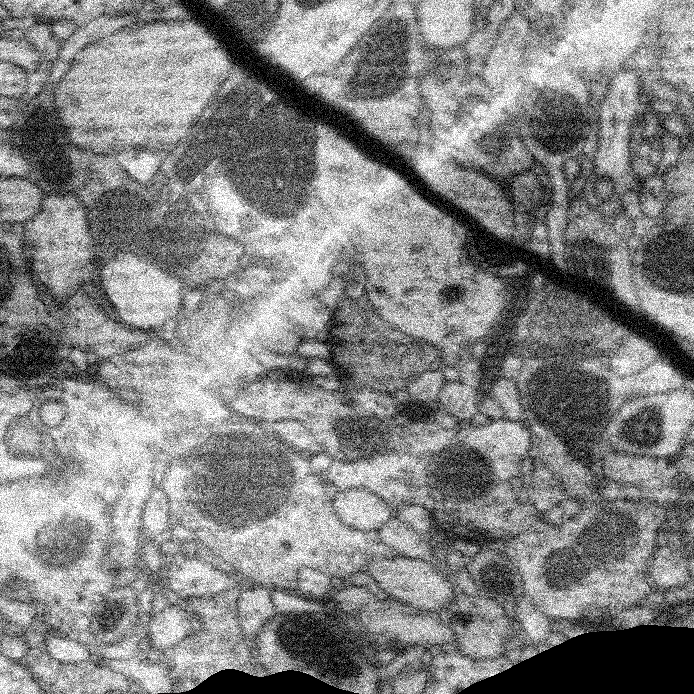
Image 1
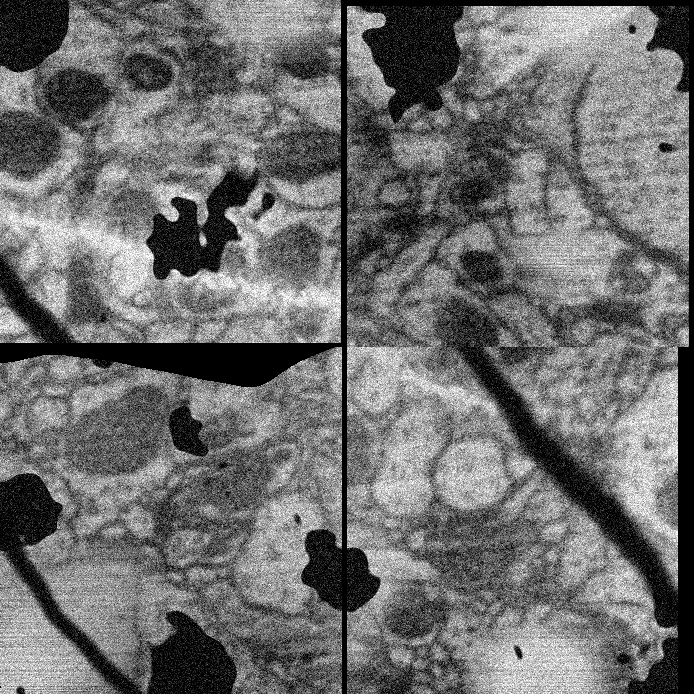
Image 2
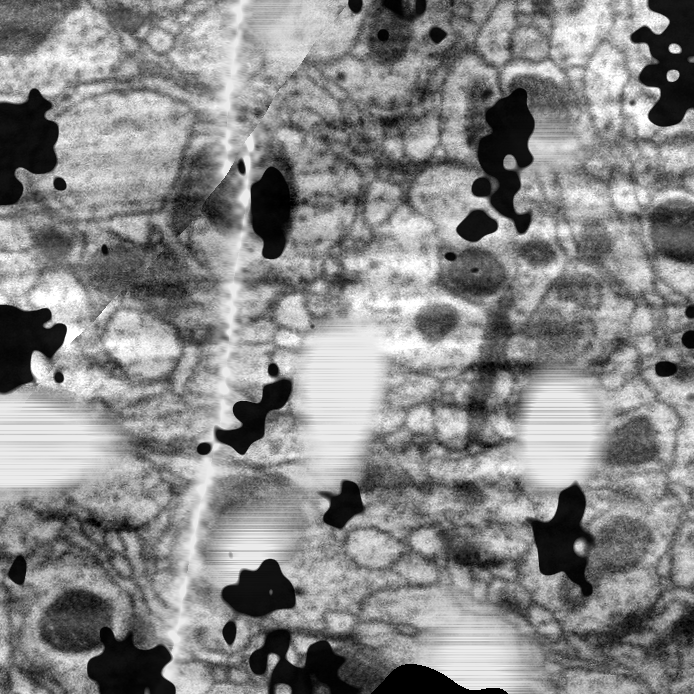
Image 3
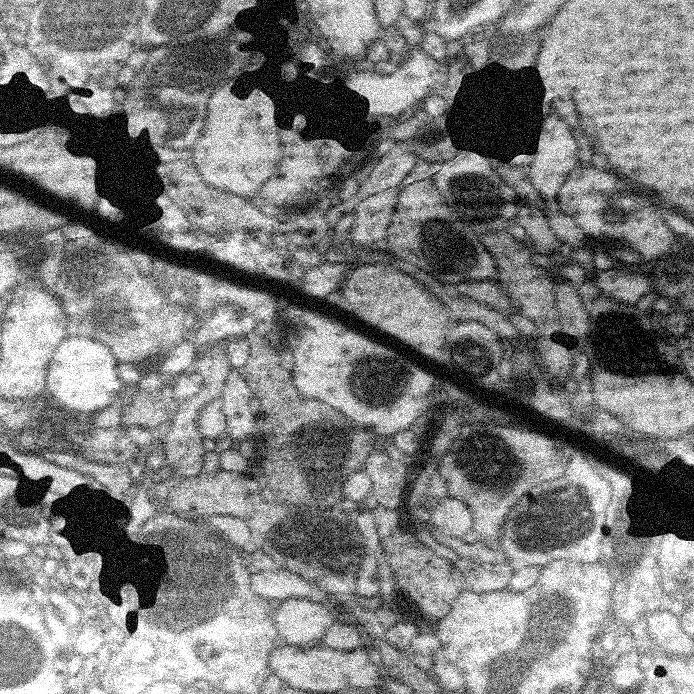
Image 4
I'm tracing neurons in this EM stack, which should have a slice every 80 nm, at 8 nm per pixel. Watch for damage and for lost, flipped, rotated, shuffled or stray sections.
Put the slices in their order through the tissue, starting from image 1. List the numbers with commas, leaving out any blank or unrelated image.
1, 3, 4, 2

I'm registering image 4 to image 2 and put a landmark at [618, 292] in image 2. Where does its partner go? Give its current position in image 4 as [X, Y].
[603, 226]

